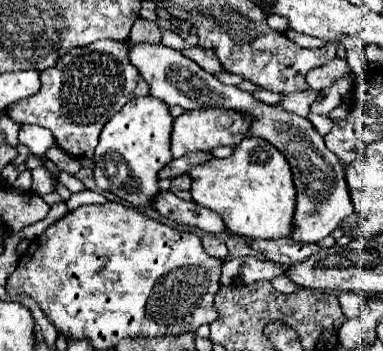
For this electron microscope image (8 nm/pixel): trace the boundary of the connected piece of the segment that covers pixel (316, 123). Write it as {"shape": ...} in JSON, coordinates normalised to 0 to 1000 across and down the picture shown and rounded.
{"shape":[[[809,325],[804,330],[804,342],[815,348],[815,359],[820,359],[820,370],[825,376],[836,376],[836,387],[851,387],[856,376],[862,376],[862,365],[867,365],[867,342],[856,336],[856,330],[825,330],[825,325]]]}

